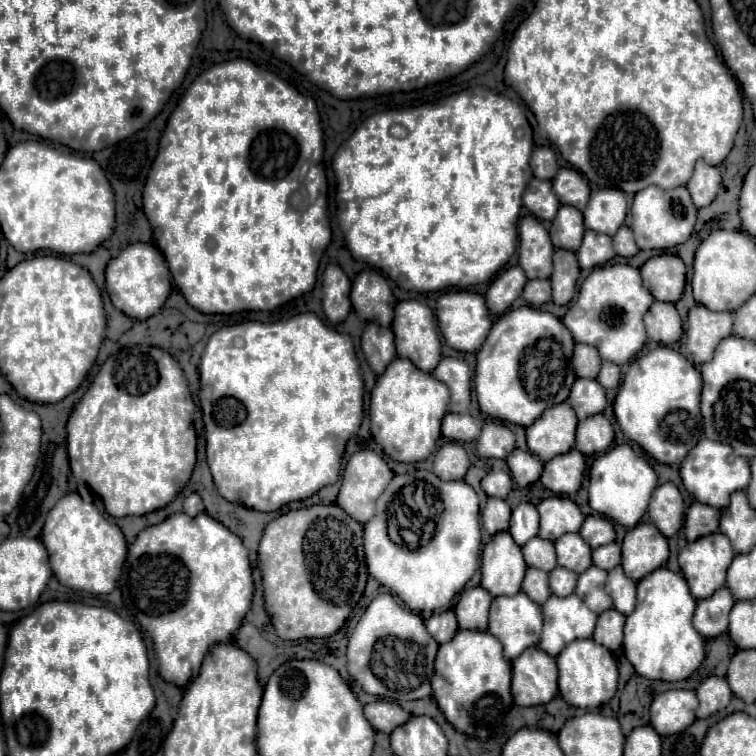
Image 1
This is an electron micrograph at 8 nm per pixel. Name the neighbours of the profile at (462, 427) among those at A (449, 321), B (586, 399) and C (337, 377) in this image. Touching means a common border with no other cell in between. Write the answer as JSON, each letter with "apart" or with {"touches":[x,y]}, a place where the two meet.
{"A":"apart","B":"apart","C":"apart"}

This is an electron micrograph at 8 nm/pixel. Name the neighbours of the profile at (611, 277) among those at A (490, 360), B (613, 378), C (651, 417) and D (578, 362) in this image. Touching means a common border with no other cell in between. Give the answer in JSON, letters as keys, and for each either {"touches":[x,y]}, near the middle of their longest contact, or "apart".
{"A":{"touches":[568,330]},"B":{"touches":[613,363]},"C":{"touches":[634,357]},"D":{"touches":[592,346]}}

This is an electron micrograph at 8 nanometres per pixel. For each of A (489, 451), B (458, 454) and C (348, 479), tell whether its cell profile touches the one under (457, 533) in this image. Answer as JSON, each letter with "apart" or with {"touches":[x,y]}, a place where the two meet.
{"A":"apart","B":{"touches":[444,480]},"C":{"touches":[375,508]}}

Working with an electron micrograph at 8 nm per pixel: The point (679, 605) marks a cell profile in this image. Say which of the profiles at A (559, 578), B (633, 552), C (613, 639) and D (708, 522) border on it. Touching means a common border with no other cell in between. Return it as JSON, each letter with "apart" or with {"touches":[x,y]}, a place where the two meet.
{"A":"apart","B":{"touches":[650,573]},"C":{"touches":[622,633]},"D":"apart"}

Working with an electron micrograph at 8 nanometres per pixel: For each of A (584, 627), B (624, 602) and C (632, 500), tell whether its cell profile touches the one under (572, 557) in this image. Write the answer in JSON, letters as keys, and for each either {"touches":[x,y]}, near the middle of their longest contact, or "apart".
{"A":"apart","B":"apart","C":"apart"}

